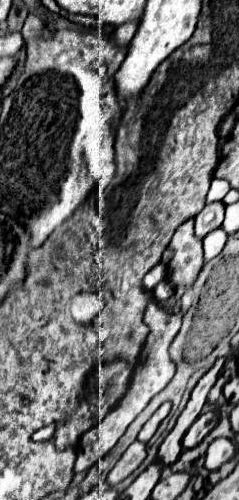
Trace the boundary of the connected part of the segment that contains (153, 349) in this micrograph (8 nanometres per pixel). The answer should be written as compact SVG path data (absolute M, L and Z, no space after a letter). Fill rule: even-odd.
M149 305L143 313L145 325L149 325L149 335L147 341L143 343L143 349L138 357L137 364L135 365L135 373L131 379L131 385L125 393L125 397L117 403L117 407L99 423L93 427L93 431L87 431L79 445L77 445L77 459L75 459L75 473L83 473L89 471L103 455L107 455L115 443L121 439L121 435L125 433L125 429L131 425L131 421L147 407L147 403L167 387L167 383L173 379L175 375L175 363L169 359L169 345L173 341L173 337L177 335L179 327L181 327L181 315L169 315L163 309L159 309L159 305Z

